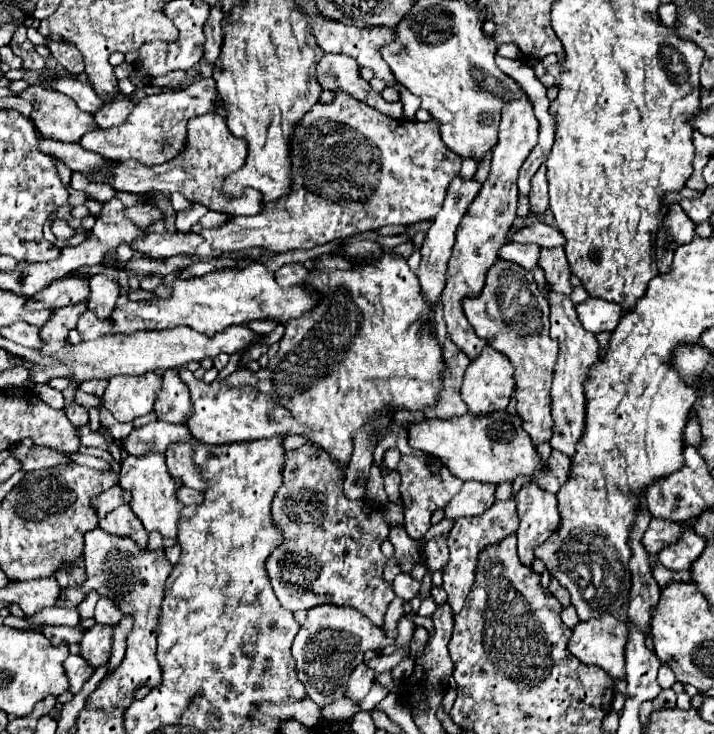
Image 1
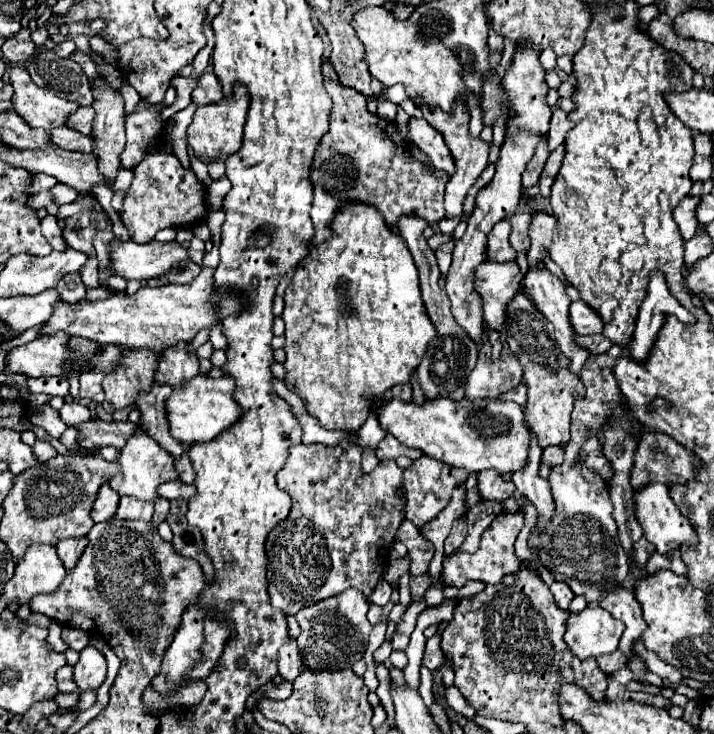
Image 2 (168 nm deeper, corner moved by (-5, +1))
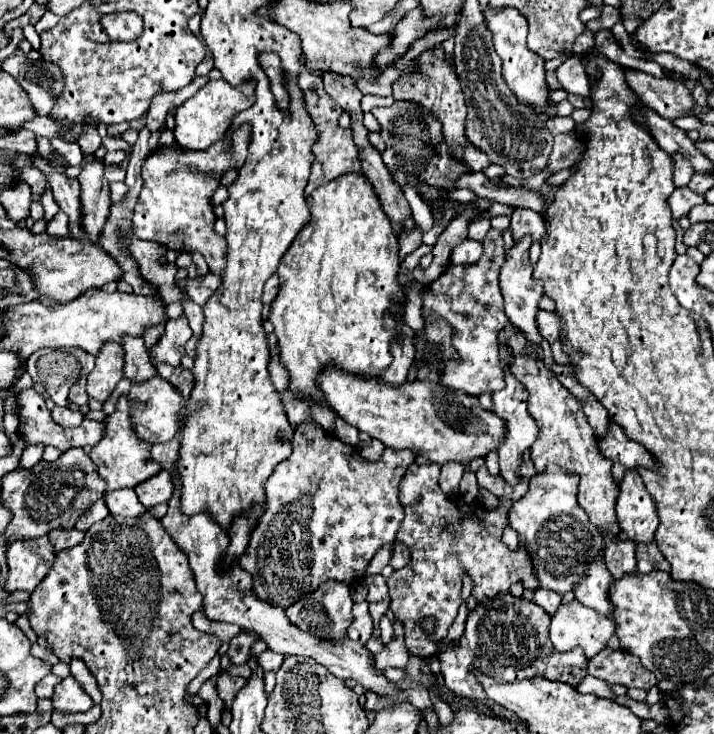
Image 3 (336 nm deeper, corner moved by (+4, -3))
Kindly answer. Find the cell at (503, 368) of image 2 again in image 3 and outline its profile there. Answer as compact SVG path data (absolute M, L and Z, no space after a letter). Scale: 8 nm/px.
M490 229L482 245L484 253L478 263L448 267L422 293L422 315L438 315L452 325L452 347L460 355L460 359L448 359L444 363L442 383L452 389L462 389L468 395L494 393L504 383L504 371L498 359L498 333L508 325L498 287L498 271L504 259L502 231Z

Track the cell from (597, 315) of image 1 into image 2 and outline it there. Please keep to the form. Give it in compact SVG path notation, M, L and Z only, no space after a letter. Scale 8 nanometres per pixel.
M585 301L571 303L571 325L577 335L595 335L603 331L603 319Z

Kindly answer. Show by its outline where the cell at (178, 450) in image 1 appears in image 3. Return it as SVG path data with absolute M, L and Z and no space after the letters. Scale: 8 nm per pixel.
M124 335L122 347L124 347L124 377L128 377L132 383L138 383L156 375L156 369L150 361L142 337Z

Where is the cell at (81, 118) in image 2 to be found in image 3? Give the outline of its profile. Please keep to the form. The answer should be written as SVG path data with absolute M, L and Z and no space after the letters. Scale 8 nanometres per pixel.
M34 117L32 121L22 123L20 129L30 129L32 133L42 135L42 137L48 137L48 139L50 137L60 137L60 131L62 131L60 123L54 121L54 119L50 119L50 117Z

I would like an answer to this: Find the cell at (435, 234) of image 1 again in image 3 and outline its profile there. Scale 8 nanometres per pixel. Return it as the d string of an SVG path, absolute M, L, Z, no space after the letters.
M432 47L428 51L424 51L418 57L418 67L414 71L402 73L394 83L392 83L392 97L394 99L406 99L406 101L414 101L414 103L422 103L424 107L430 107L440 123L442 123L442 131L446 135L446 139L454 139L454 143L462 143L462 147L466 147L466 165L472 167L472 171L484 171L488 167L488 157L472 147L472 143L466 139L462 125L466 123L466 103L464 103L464 93L460 89L460 81L452 69L452 65L446 61L444 49Z

